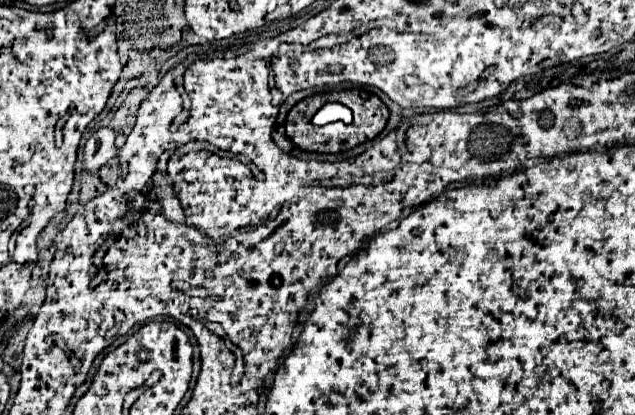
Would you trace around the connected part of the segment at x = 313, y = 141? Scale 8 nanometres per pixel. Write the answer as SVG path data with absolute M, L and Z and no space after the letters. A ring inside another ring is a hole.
M346 89L346 91L330 91L330 93L318 93L318 95L310 95L306 99L302 99L300 103L296 103L286 119L286 135L288 139L302 151L314 151L314 153L338 153L338 151L348 151L354 149L356 145L362 145L366 141L372 141L384 127L388 121L388 109L386 105L368 89ZM328 101L338 101L344 103L346 107L352 109L354 113L354 121L350 125L324 125L324 127L316 127L310 123L312 115L320 109L320 105L328 103Z

